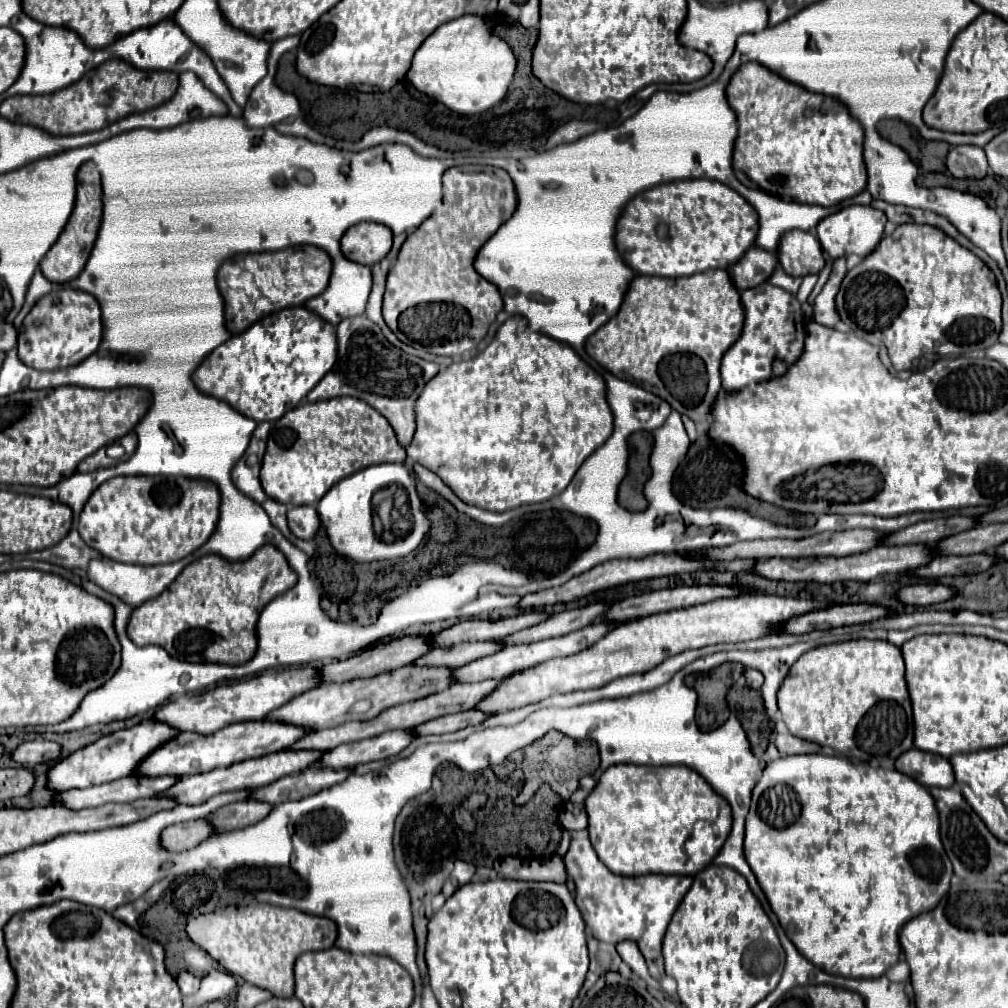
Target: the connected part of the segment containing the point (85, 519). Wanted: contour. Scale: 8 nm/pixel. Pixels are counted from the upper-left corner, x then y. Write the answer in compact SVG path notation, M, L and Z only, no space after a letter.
M116 476L98 486L84 504L78 532L102 556L128 564L176 562L200 548L216 528L220 516L220 492L214 482L184 476Z

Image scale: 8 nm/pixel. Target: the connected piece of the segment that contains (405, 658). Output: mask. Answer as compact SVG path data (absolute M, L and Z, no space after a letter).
M402 636L390 642L380 642L348 660L332 662L322 670L328 670L328 682L344 682L348 678L370 678L380 670L408 666L432 648L432 636Z

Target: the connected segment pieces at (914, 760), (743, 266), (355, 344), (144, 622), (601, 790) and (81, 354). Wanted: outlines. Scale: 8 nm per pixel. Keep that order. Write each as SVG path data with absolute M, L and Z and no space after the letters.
M912 748L904 752L896 760L896 770L908 774L922 786L938 786L938 788L952 788L954 786L954 770L948 758L932 752L922 752Z
M752 246L752 250L748 250L748 254L744 254L744 258L730 268L730 276L734 286L742 292L766 282L772 276L776 264L778 264L776 254L760 246Z
M366 316L346 318L336 326L338 336L338 360L336 366L310 390L308 400L328 400L334 396L356 396L376 408L394 428L398 442L406 448L414 438L416 412L414 404L422 394L428 380L438 374L438 364L410 356L400 348L392 346L382 330Z
M260 546L250 558L240 560L240 562L230 562L222 556L210 554L202 556L196 562L188 564L180 578L172 582L160 596L146 600L140 604L130 618L128 624L128 636L136 646L148 646L156 644L168 650L172 658L178 660L188 660L188 662L220 662L220 664L244 664L248 662L258 648L258 638L256 638L256 622L262 612L262 608L276 598L278 594L284 594L296 584L298 576L290 568L288 560L284 554L272 546Z
M610 766L586 798L586 810L588 832L596 854L612 872L622 876L640 876L646 872L694 876L716 858L732 830L732 808L728 802L688 766Z
M60 288L54 290L28 312L22 322L18 334L18 356L20 360L38 370L58 370L66 366L74 366L96 352L102 340L102 318L98 300L76 288Z

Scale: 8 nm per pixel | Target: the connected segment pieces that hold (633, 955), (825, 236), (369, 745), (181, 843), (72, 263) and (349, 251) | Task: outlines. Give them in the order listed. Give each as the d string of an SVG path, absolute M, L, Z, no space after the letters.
M622 940L620 944L616 944L616 952L620 954L620 958L622 958L638 976L642 976L646 982L654 982L652 976L648 974L646 960L644 960L644 956L640 954L636 942L632 942L632 940Z
M846 206L840 212L826 216L818 224L816 230L818 230L818 240L822 244L822 250L830 258L844 258L850 254L858 254L858 256L866 258L880 244L880 240L884 236L884 228L886 228L884 212L874 210L872 206Z
M412 730L384 732L380 736L374 736L374 738L336 746L334 750L328 750L324 754L320 764L332 766L332 768L352 768L352 766L358 766L358 764L364 764L364 762L390 758L390 756L400 754L416 738L418 736L412 734Z
M206 818L192 820L192 822L182 822L182 824L168 826L162 832L162 844L172 852L182 852L182 850L188 850L188 848L194 848L194 846L202 844L214 832L216 832L214 826Z
M84 162L78 170L76 206L72 210L72 216L70 216L66 228L62 230L60 238L56 240L56 244L48 250L48 254L40 262L40 270L50 282L68 282L82 272L82 268L88 262L88 256L92 252L92 246L94 246L94 240L96 240L96 234L98 234L98 228L100 228L100 220L102 220L100 174L98 174L94 162Z
M362 222L346 230L340 240L340 246L348 260L372 266L390 252L392 230L384 224Z

